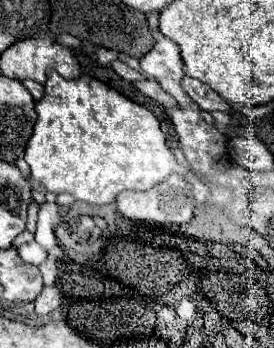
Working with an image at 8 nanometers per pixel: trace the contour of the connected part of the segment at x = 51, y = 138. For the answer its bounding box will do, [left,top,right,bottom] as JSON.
[24,71,180,205]

